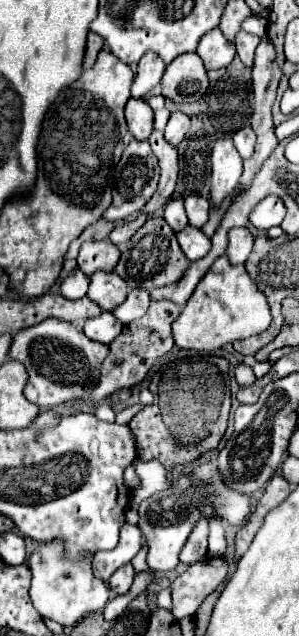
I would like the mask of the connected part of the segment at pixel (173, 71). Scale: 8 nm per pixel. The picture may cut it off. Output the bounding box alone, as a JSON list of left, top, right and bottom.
[161,53,209,103]

